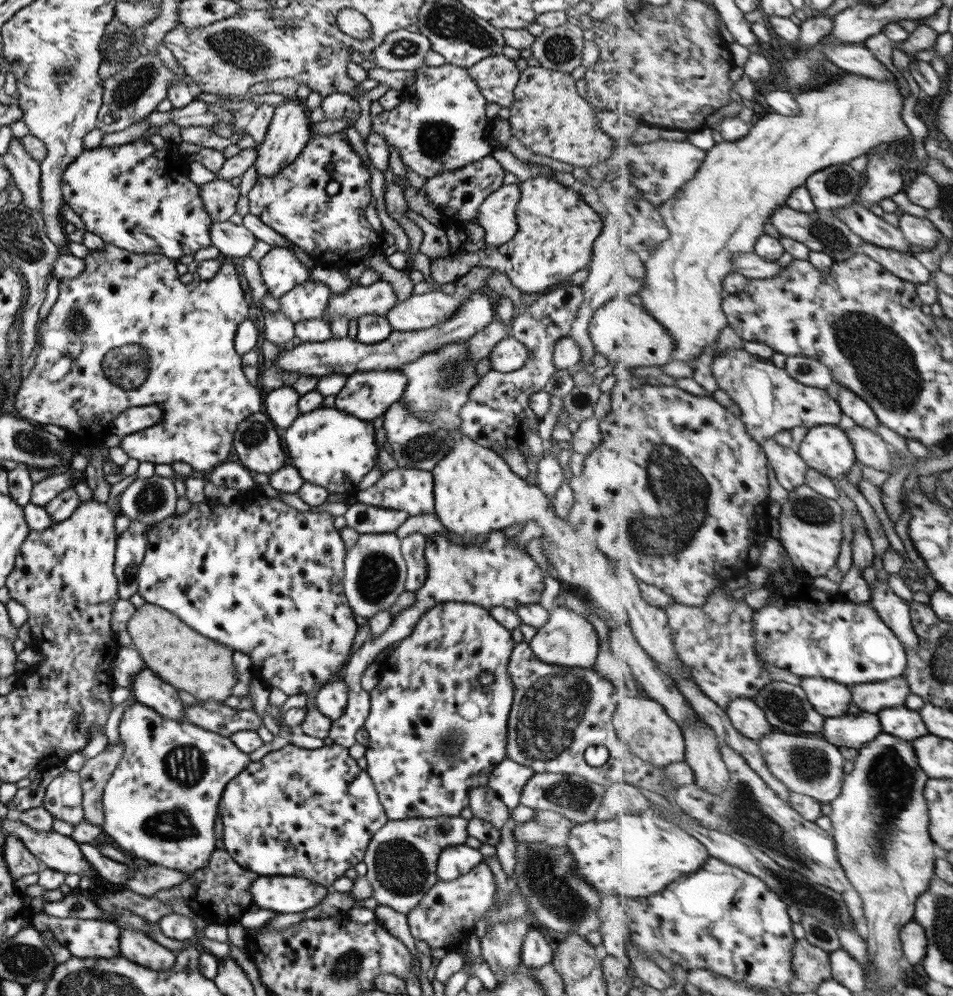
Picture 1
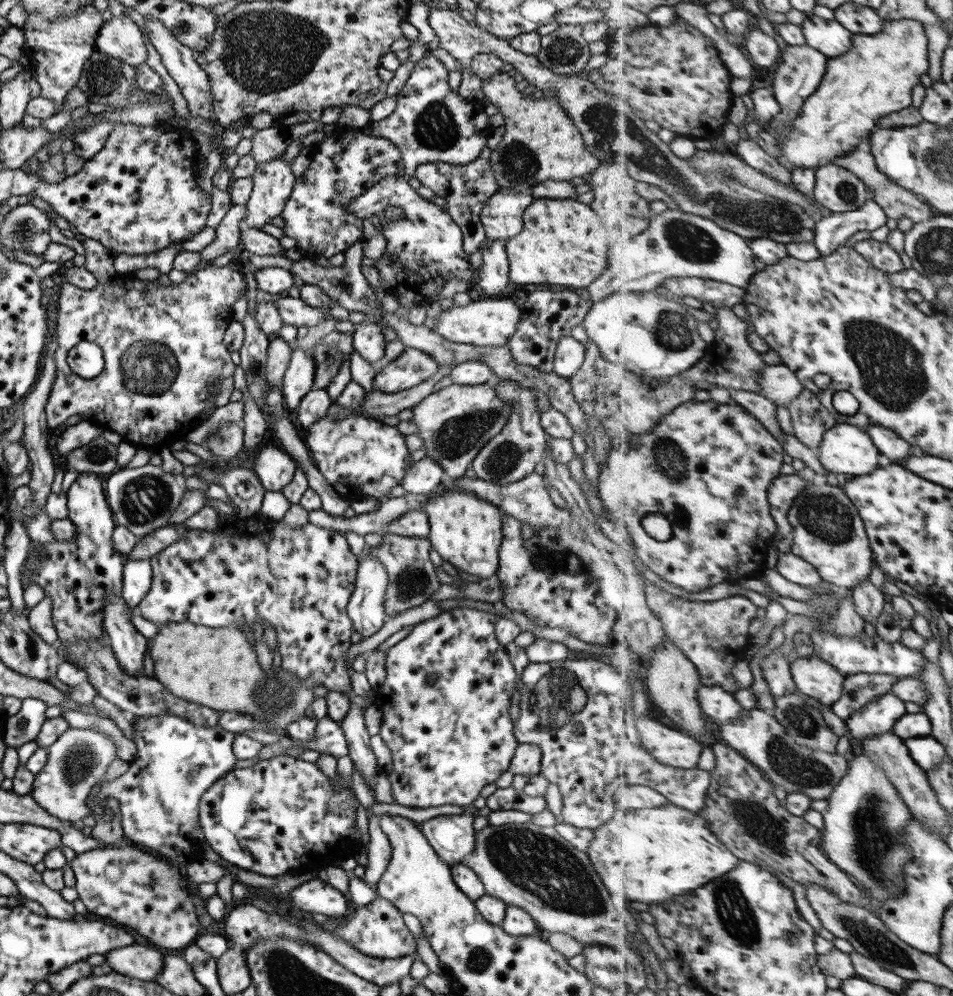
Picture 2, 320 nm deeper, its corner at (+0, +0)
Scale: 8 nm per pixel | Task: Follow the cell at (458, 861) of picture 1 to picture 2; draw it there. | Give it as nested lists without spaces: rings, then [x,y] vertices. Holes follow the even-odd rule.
[[[466,812],[458,815],[439,815],[420,824],[421,834],[435,854],[449,866],[466,857],[474,845],[473,817]]]

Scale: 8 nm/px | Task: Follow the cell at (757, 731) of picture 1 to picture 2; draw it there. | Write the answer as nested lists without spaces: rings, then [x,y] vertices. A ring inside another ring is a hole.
[[[702,684],[698,690],[698,699],[703,712],[715,728],[739,717],[745,709],[734,697],[734,693],[722,686]]]

